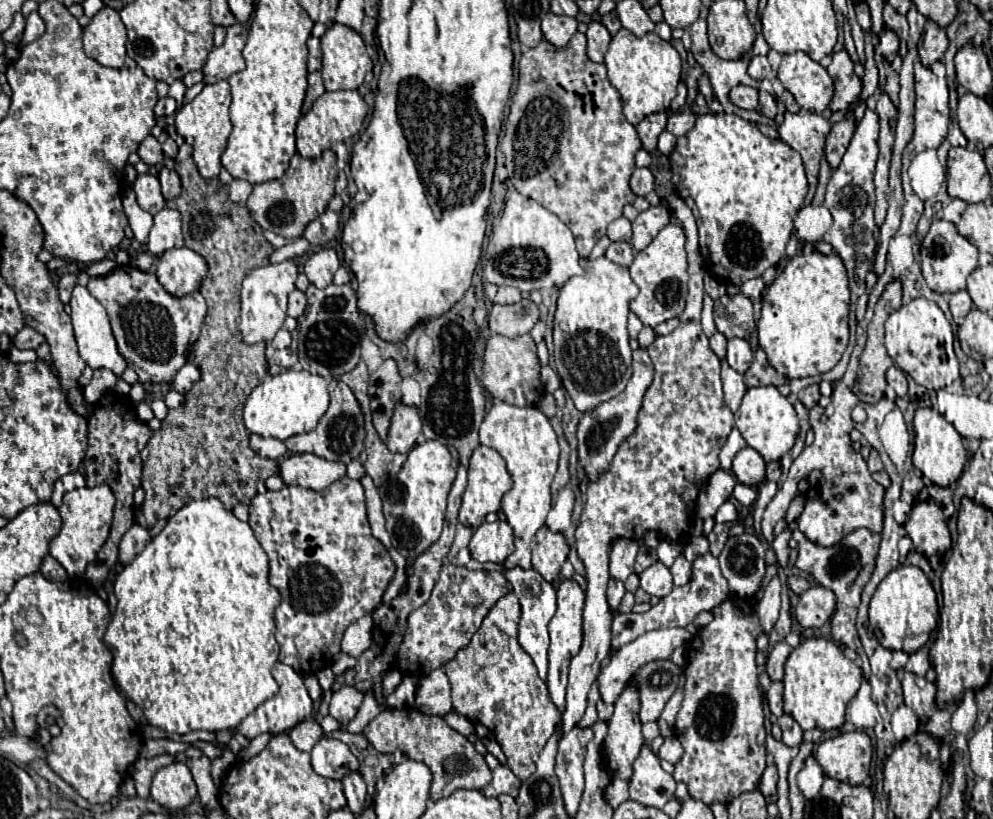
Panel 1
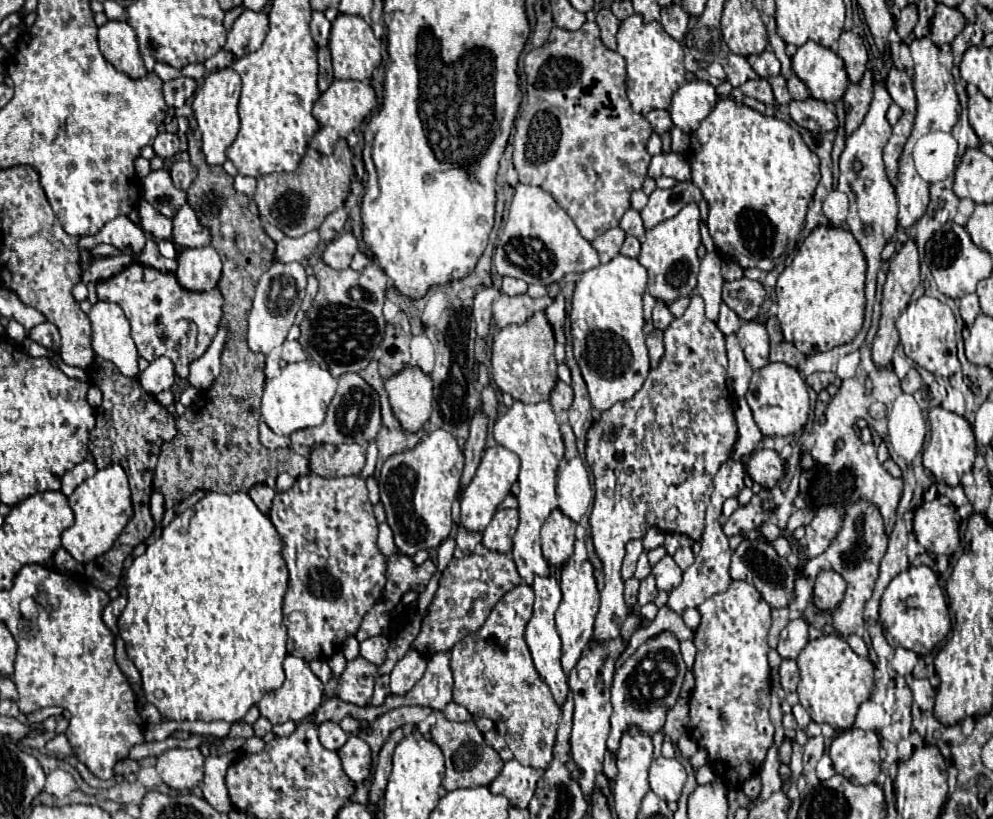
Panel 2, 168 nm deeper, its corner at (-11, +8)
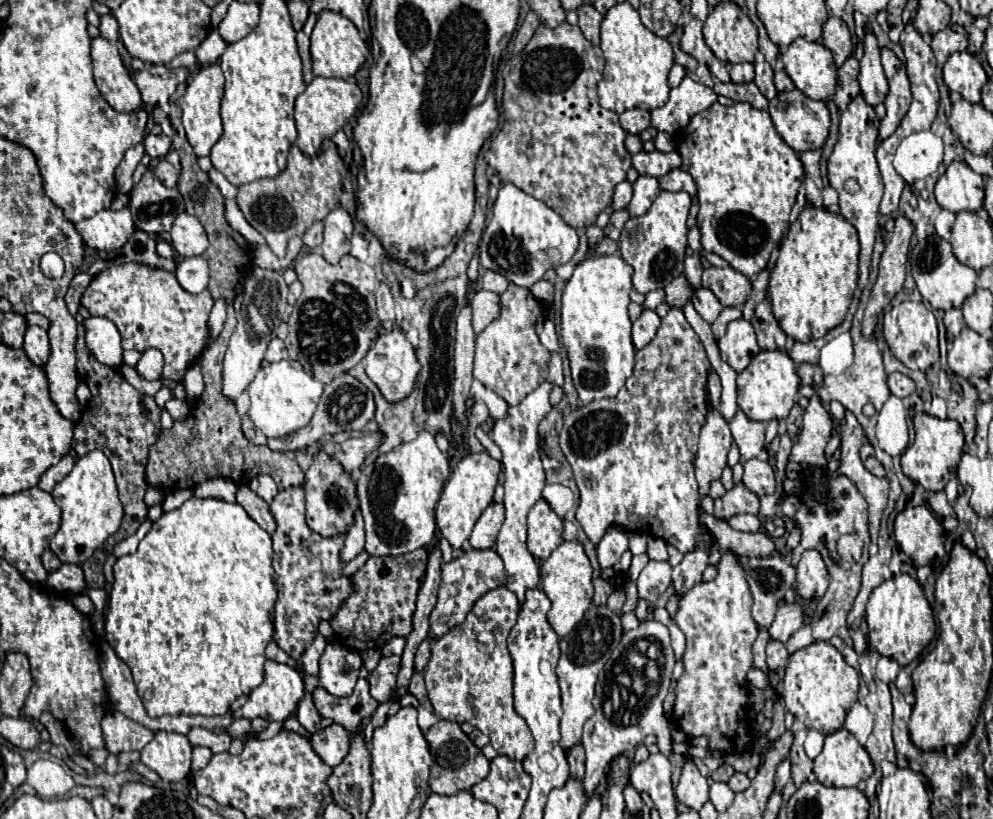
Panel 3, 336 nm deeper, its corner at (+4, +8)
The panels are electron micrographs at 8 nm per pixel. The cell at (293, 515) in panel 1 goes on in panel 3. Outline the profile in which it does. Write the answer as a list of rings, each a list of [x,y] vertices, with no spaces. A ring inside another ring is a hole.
[[[286,488],[278,492],[278,496],[272,500],[270,510],[276,518],[276,532],[272,534],[274,540],[274,570],[276,570],[276,588],[278,588],[278,600],[276,600],[276,626],[274,626],[274,642],[294,660],[302,656],[302,652],[310,646],[314,634],[318,632],[318,622],[322,618],[332,618],[334,612],[340,608],[340,604],[346,600],[346,596],[352,590],[350,578],[342,574],[342,562],[340,562],[340,550],[344,544],[344,536],[336,538],[322,538],[316,532],[312,532],[304,520],[304,490],[302,488]]]

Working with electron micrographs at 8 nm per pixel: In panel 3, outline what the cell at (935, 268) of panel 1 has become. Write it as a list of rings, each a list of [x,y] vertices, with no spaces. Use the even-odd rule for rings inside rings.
[[[930,236],[912,250],[910,254],[910,264],[912,264],[912,276],[916,280],[916,286],[926,302],[934,310],[950,310],[950,308],[960,308],[968,296],[974,294],[976,290],[976,272],[964,264],[960,264],[950,248],[950,242],[942,240],[940,236]]]

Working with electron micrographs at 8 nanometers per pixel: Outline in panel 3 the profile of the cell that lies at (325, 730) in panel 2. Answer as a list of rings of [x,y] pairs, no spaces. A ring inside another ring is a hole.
[[[304,692],[304,698],[300,700],[298,710],[296,710],[296,718],[298,718],[298,722],[300,722],[310,734],[314,734],[314,732],[320,730],[320,714],[318,714],[318,710],[314,708],[312,694],[310,694],[310,692]]]

